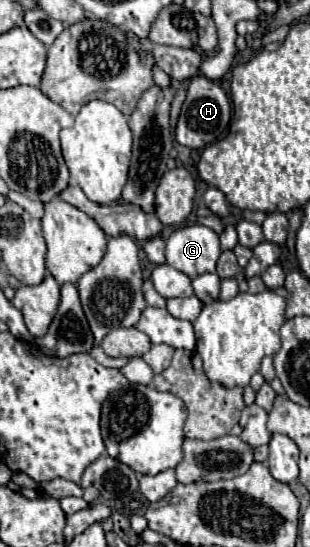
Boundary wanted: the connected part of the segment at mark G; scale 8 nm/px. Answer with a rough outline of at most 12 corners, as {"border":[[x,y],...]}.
{"border":[[198,223],[166,239],[168,265],[190,279],[216,273],[218,235]]}

